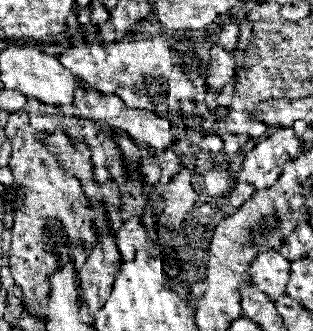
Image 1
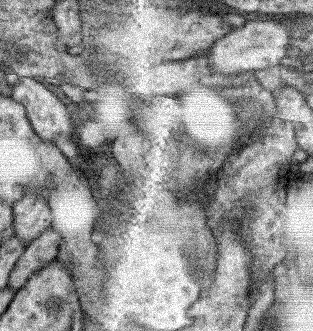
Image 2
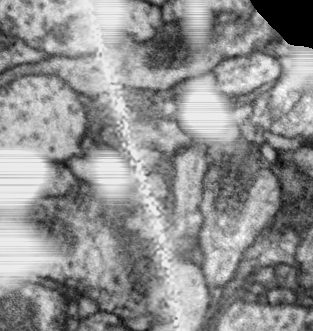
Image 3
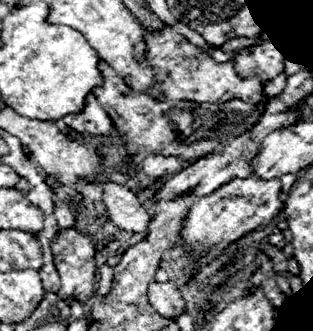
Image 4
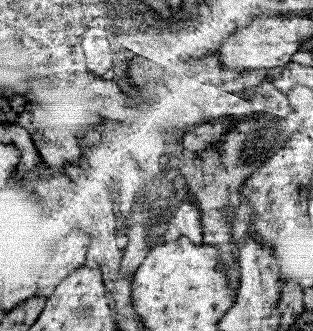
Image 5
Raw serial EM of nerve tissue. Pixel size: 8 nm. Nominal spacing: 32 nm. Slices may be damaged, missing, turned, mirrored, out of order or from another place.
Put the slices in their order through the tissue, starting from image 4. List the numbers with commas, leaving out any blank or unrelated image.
4, 5, 2, 1, 3

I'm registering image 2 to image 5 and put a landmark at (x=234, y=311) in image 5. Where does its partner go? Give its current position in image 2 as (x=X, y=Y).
(x=206, y=294)

